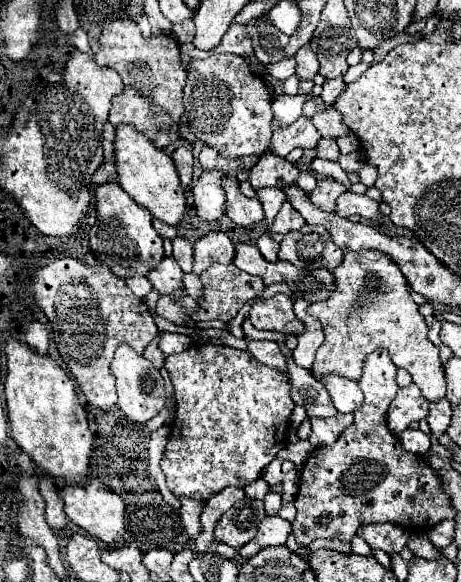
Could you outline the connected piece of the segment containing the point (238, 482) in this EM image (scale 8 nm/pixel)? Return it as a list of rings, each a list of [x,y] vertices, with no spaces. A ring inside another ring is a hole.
[[[194,342],[184,352],[166,356],[164,368],[170,374],[178,404],[176,418],[172,424],[172,436],[166,444],[164,462],[160,464],[172,494],[196,500],[208,500],[212,498],[212,494],[218,494],[224,486],[244,488],[246,484],[260,478],[266,464],[274,460],[274,456],[286,446],[288,420],[294,410],[294,402],[286,386],[288,374],[272,370],[268,366],[264,366],[262,372],[262,366],[254,358],[250,358],[248,352],[208,342]]]

